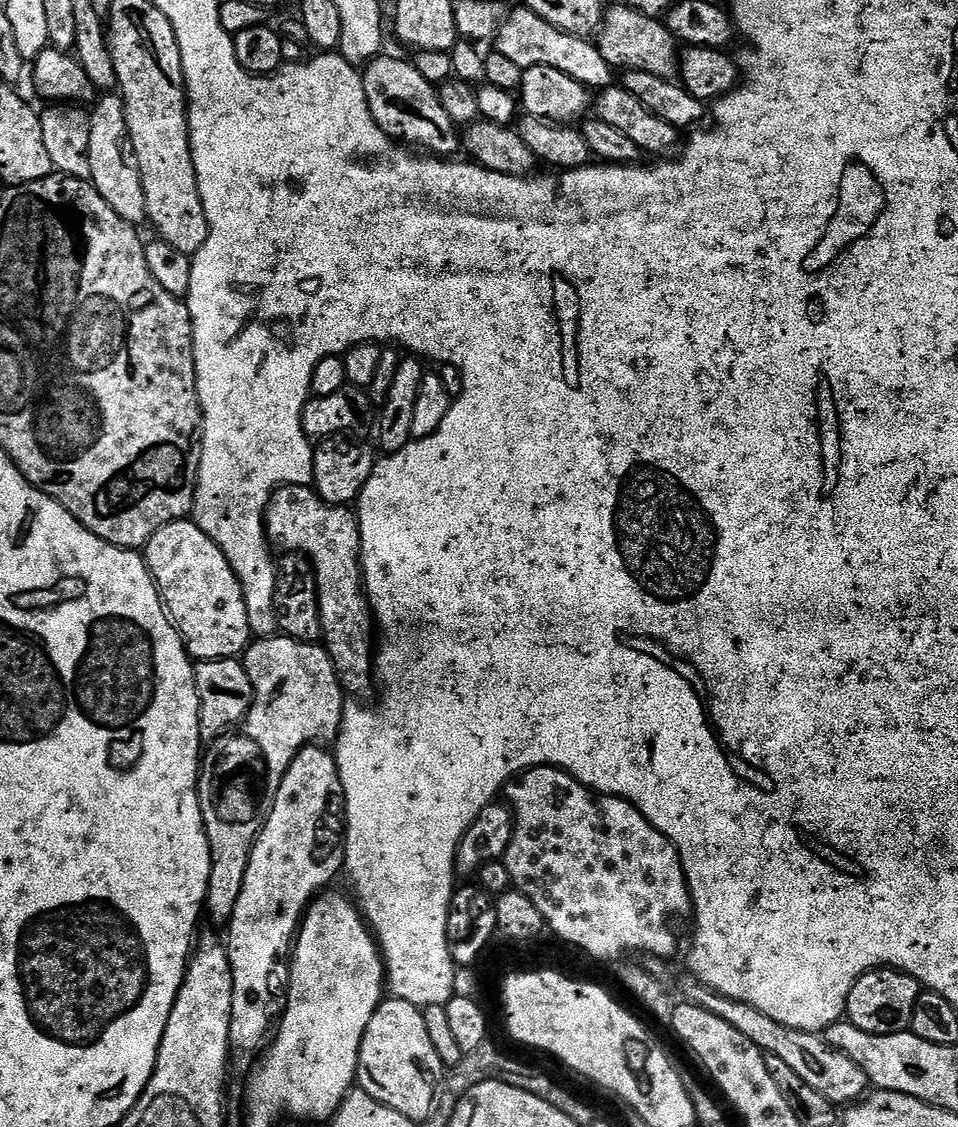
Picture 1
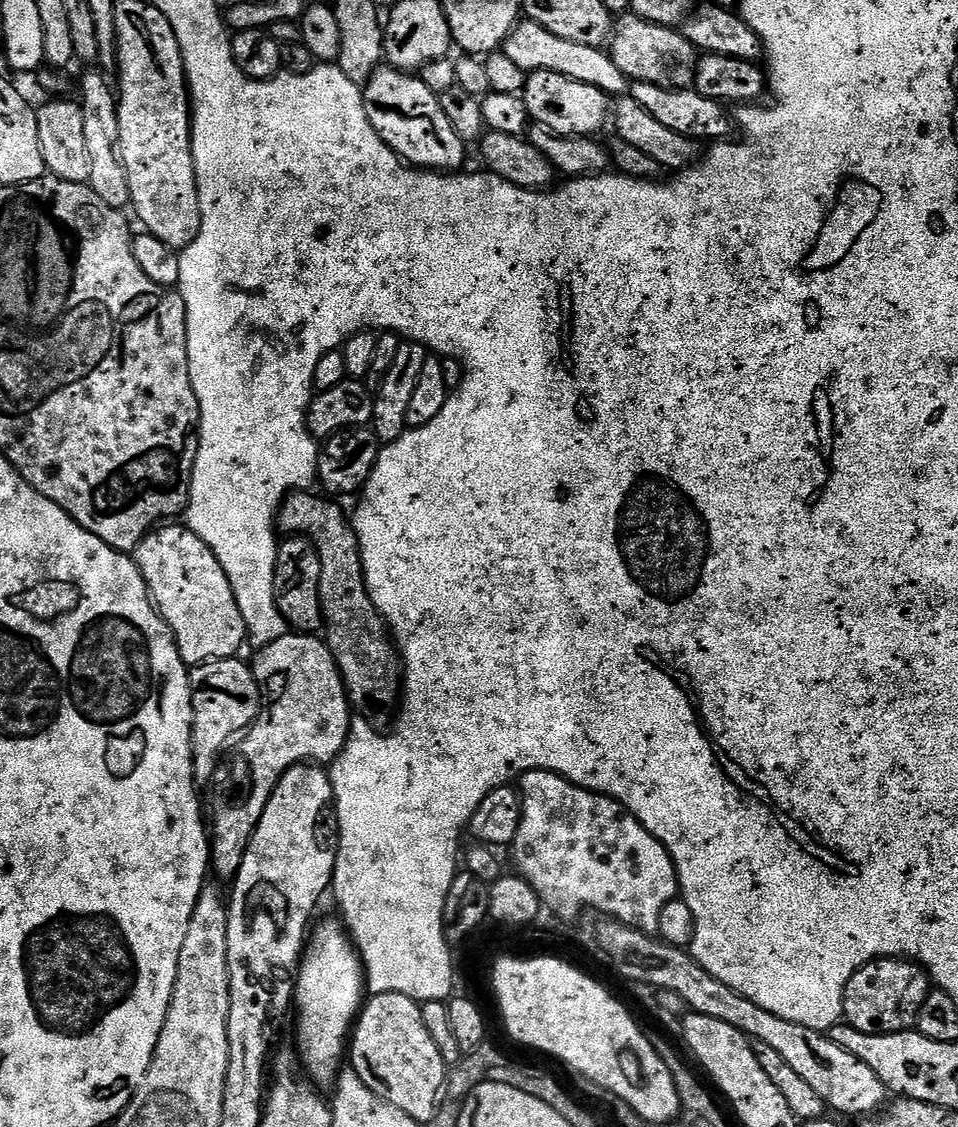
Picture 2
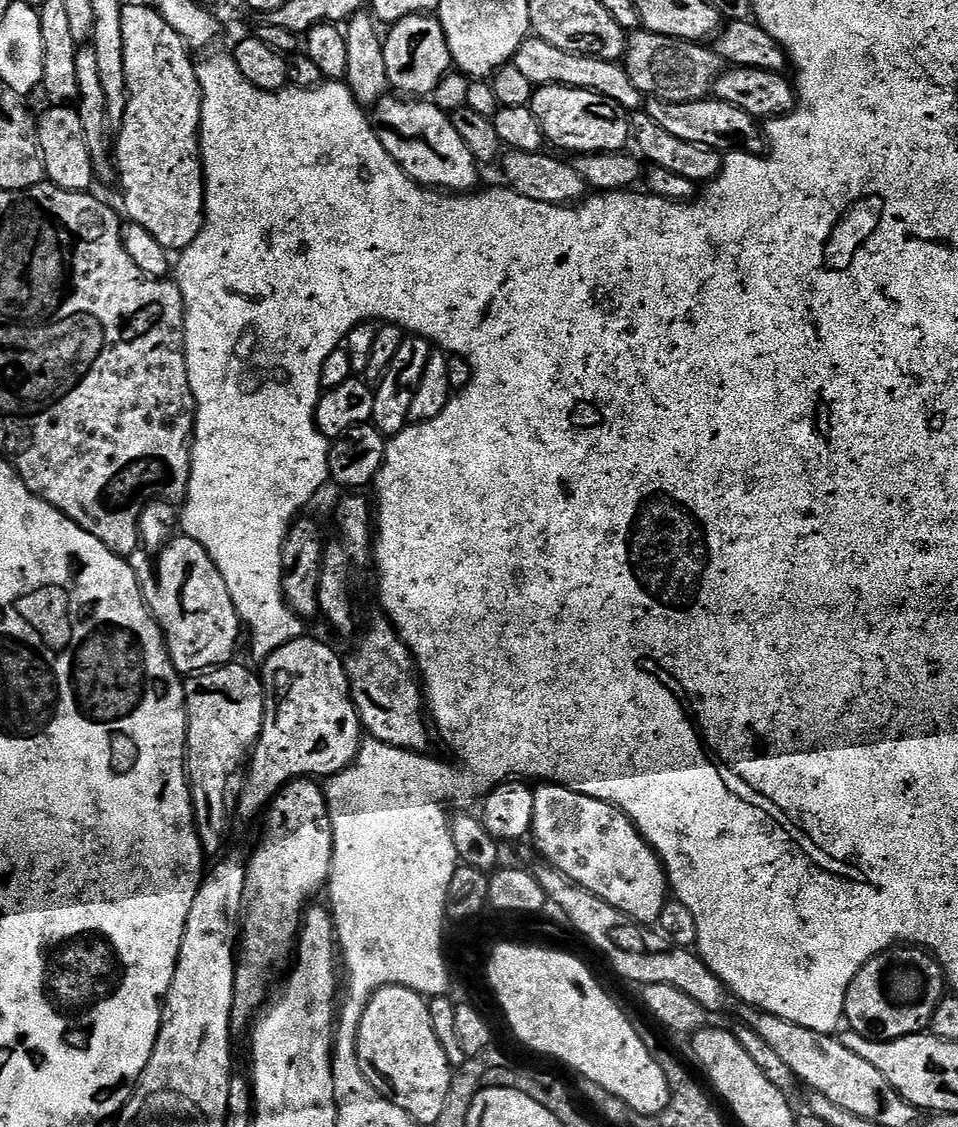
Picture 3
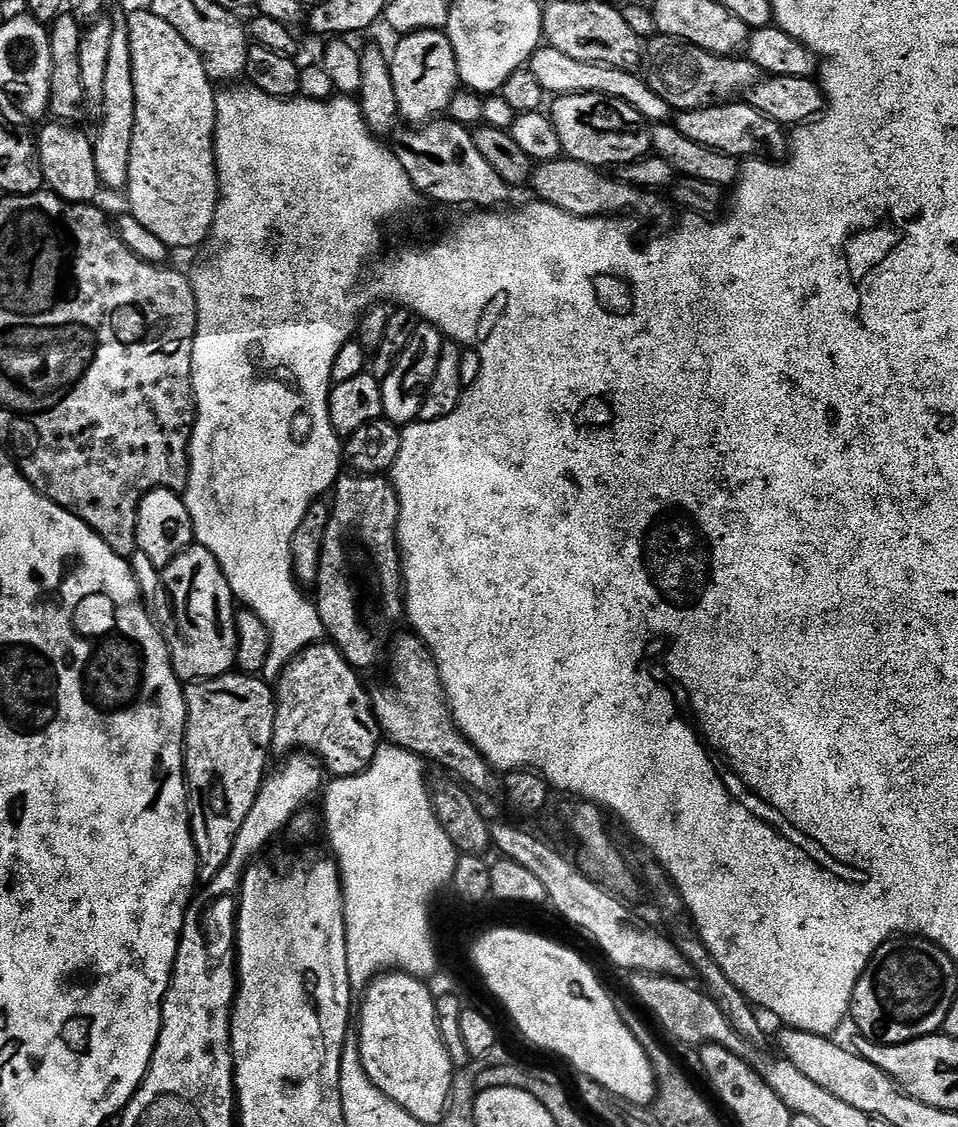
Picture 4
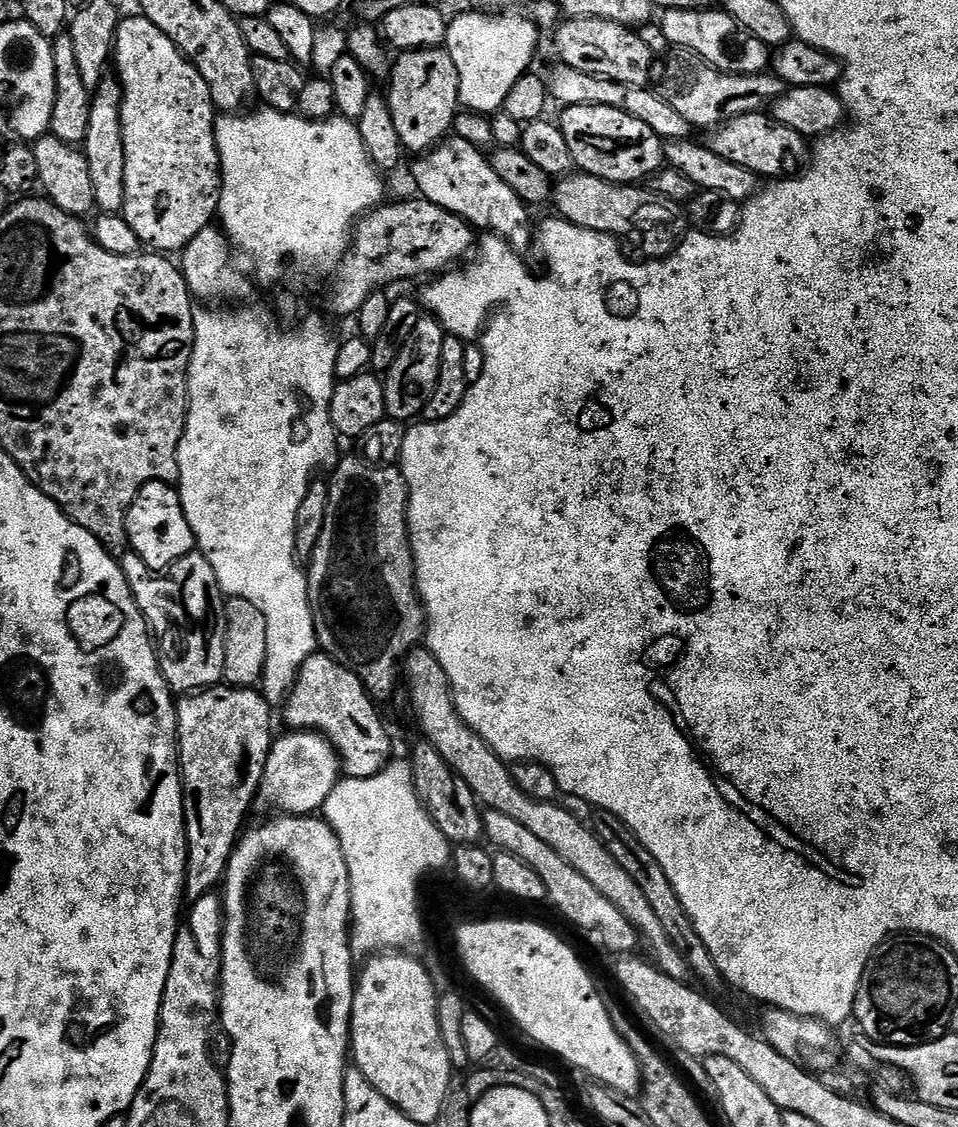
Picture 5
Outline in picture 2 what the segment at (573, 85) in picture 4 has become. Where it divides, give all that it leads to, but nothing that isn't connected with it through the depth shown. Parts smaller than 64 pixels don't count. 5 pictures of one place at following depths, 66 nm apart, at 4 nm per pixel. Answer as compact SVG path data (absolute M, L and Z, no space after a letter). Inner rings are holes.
M525 19L518 24L516 30L508 37L504 48L505 55L521 68L525 74L536 71L554 71L566 78L574 78L583 84L598 86L598 90L608 93L609 97L619 98L629 91L630 81L624 76L622 70L612 61L611 55L603 47L579 45L560 38L557 34L550 34L540 24Z

